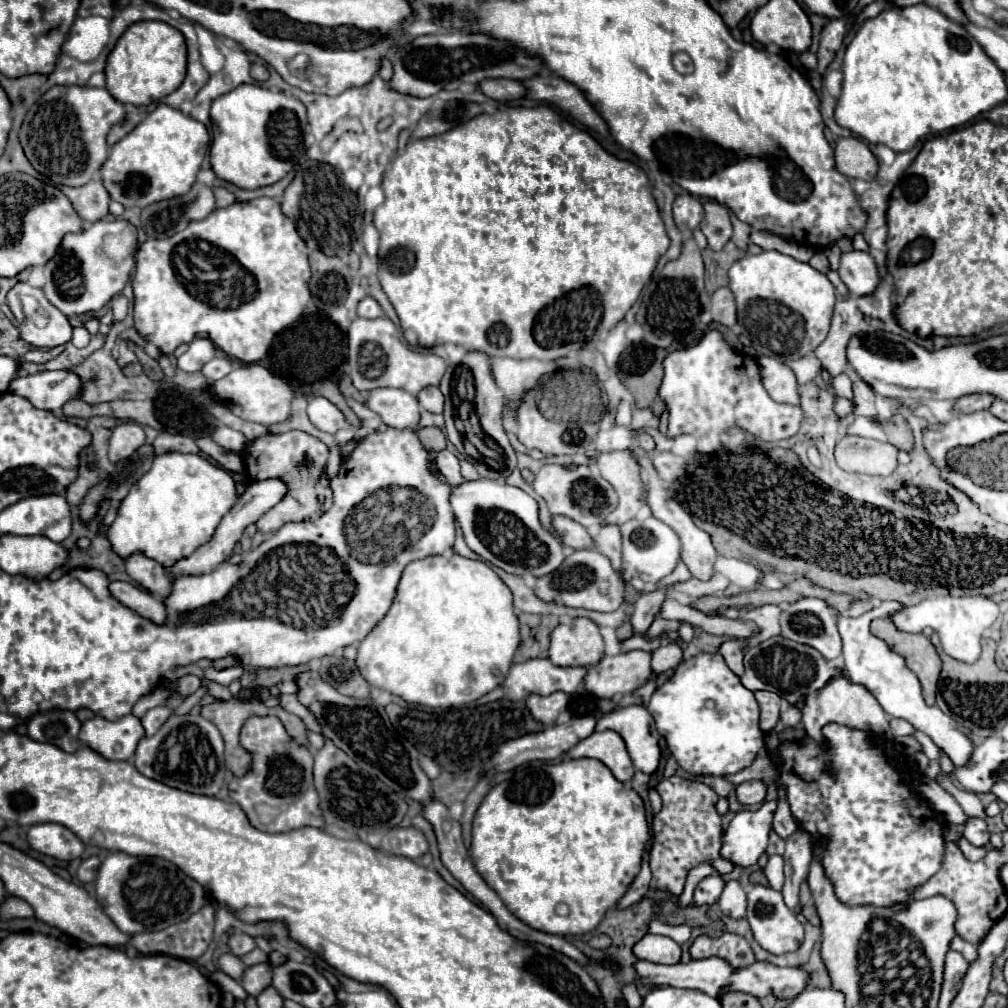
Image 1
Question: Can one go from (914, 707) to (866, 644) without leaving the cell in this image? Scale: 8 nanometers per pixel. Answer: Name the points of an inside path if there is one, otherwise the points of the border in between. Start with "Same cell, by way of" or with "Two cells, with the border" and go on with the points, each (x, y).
Same cell, by way of (898, 678)

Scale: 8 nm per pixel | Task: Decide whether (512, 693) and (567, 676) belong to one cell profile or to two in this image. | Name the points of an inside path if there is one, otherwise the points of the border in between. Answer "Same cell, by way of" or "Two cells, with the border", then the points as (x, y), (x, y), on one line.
Same cell, by way of (535, 671), (561, 673)

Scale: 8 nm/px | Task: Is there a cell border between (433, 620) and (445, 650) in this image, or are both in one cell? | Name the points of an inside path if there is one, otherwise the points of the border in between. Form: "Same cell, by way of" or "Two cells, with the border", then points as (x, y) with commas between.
Same cell, by way of (448, 635)

